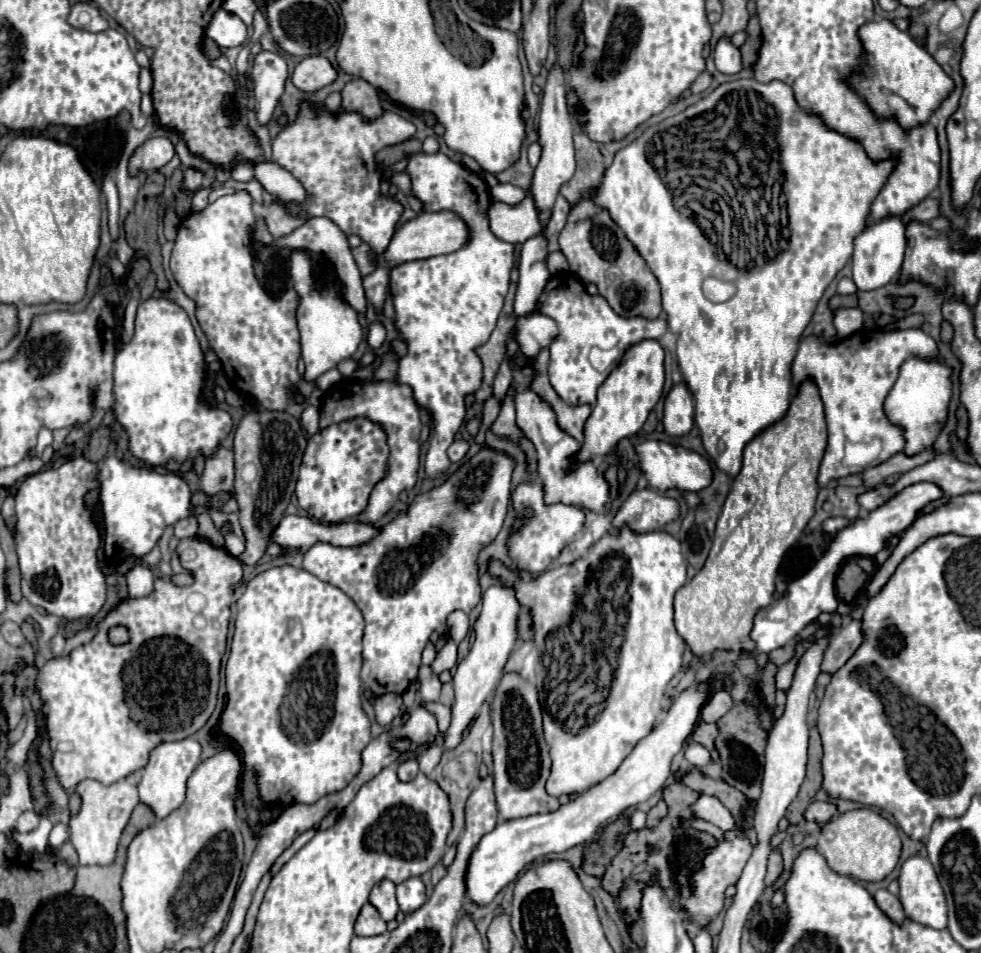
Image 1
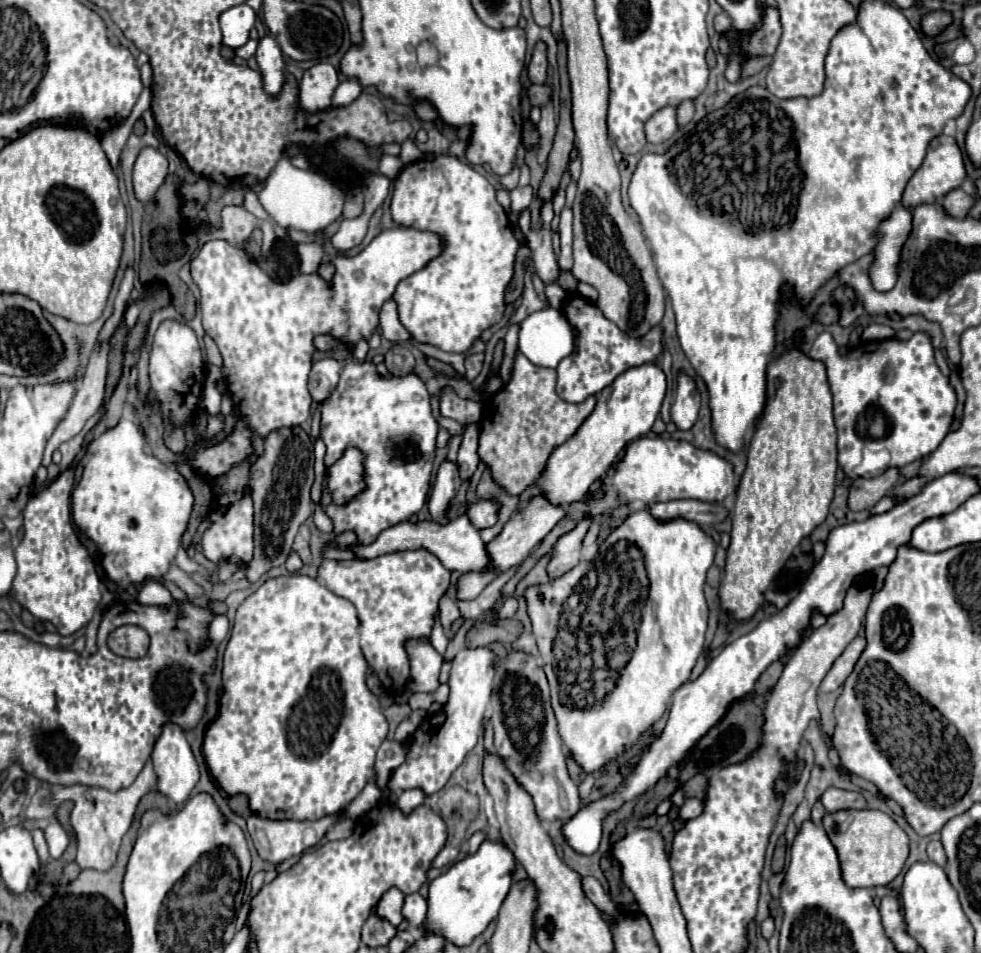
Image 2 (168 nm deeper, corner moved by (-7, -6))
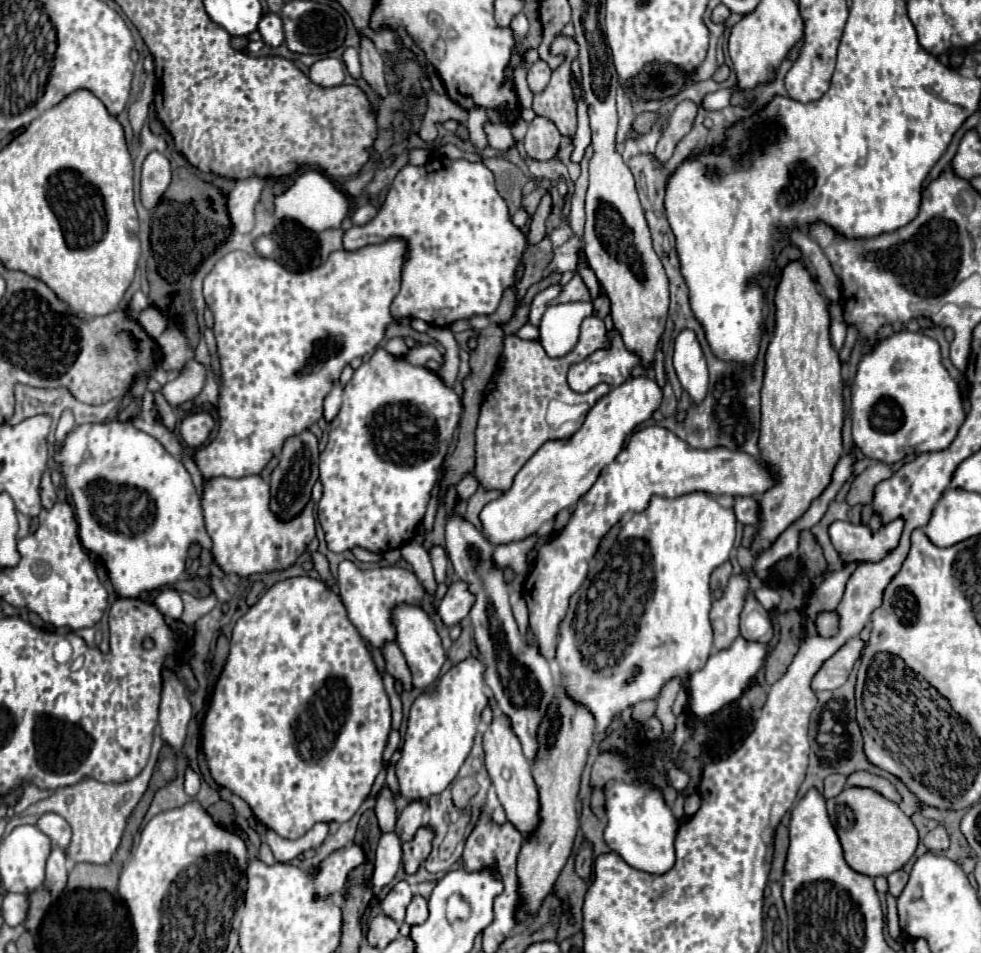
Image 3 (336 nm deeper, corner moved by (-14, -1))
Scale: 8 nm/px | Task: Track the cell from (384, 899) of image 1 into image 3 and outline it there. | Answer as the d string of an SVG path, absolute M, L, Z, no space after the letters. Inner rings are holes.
M400 880L400 882L388 892L388 896L384 898L384 902L382 902L382 912L384 912L388 918L392 918L396 924L402 924L410 900L412 900L410 884L404 882L404 880Z

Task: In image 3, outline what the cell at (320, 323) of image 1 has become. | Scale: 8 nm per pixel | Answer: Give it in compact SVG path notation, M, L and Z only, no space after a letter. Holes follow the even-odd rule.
M336 382L334 384L334 388L332 388L332 392L326 396L326 400L324 400L324 420L326 422L332 422L334 420L334 416L338 414L338 410L340 410L340 404L342 404L342 388L340 388L340 384Z

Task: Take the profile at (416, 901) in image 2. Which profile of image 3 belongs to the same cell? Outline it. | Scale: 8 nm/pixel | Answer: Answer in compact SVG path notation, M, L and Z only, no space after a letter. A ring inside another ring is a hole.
M414 896L406 910L406 924L422 924L428 918L428 902L422 896Z

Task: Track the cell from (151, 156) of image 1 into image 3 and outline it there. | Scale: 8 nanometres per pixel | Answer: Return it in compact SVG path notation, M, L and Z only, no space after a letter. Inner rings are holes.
M150 152L142 166L142 188L140 200L144 208L152 210L170 184L170 162L160 152Z

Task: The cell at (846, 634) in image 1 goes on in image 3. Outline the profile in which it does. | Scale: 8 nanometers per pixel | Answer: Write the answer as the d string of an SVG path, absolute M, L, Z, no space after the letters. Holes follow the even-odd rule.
M850 638L850 642L846 642L846 646L838 648L838 652L832 654L822 664L818 674L812 678L812 690L814 692L836 690L838 686L842 686L848 680L852 666L858 660L862 648L864 648L864 642L860 638Z

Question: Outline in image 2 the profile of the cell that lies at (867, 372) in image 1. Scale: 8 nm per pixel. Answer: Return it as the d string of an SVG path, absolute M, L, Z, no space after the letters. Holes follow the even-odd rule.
M821 333L809 357L827 367L837 425L839 467L848 478L871 478L888 468L905 467L915 459L923 459L949 433L957 395L949 377L939 371L933 345L925 333L913 333L907 341L895 337L865 341L847 355L839 353L831 333Z

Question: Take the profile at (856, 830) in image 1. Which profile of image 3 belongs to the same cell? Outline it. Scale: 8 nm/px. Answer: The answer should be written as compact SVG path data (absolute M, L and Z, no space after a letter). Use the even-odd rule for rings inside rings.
M848 786L838 796L828 800L830 822L834 824L844 848L844 858L850 868L866 876L888 876L900 870L918 846L918 832L912 820L896 802L882 798L876 790Z

